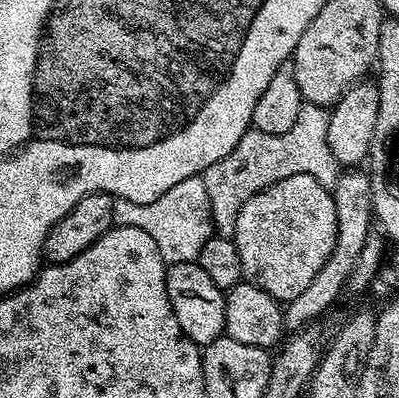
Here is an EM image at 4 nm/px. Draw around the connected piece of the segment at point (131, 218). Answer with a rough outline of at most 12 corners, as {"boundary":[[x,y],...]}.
{"boundary":[[201,176],[156,202],[115,199],[114,223],[144,230],[167,265],[197,261],[214,232]]}

